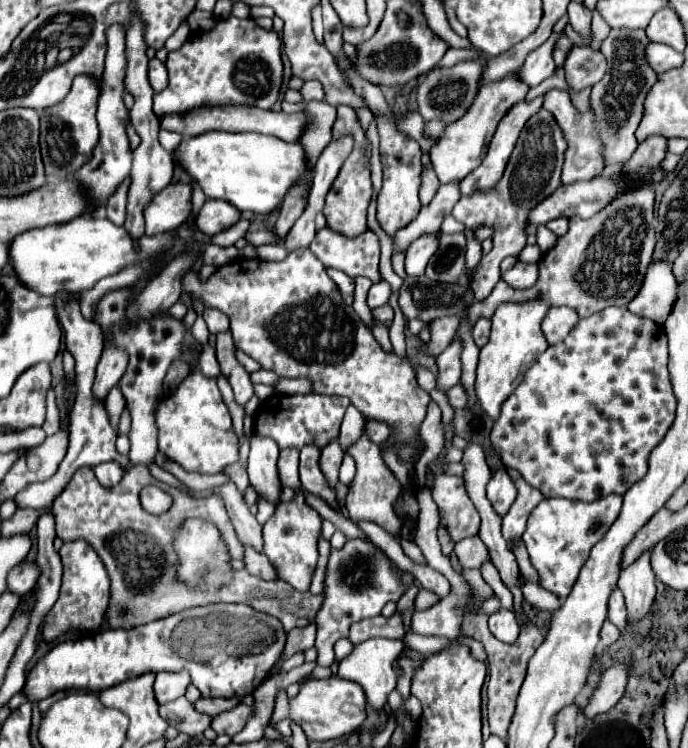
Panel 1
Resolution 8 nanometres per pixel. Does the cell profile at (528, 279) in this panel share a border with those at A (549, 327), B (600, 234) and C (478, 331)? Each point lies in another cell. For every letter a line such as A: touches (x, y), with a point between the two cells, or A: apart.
A: apart
B: touches (519, 288)
C: apart

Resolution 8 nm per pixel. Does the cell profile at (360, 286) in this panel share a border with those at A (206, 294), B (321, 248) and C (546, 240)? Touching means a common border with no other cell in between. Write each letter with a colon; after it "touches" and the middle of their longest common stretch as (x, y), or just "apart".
A: touches (359, 316)
B: touches (365, 277)
C: apart

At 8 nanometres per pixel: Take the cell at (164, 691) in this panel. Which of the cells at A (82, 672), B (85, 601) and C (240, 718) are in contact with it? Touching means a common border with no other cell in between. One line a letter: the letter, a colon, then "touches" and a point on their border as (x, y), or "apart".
A: touches (177, 671)
B: apart
C: apart

